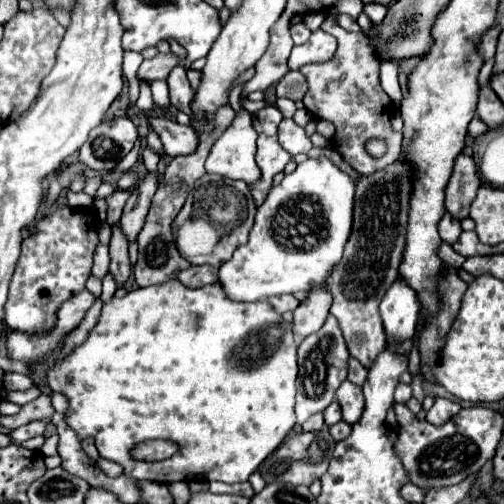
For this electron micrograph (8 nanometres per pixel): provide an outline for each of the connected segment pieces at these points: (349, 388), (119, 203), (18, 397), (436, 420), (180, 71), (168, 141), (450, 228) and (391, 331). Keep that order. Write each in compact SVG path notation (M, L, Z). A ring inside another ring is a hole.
M343 381L341 387L337 389L337 403L341 405L343 421L347 421L349 425L353 425L361 417L363 405L365 405L361 387L353 385L351 381Z
M117 189L114 193L107 197L107 223L109 225L116 224L125 207L127 199L130 197L131 192L129 190L119 190Z
M34 385L27 391L9 391L7 399L18 405L26 404L41 395L40 390Z
M437 397L435 405L427 411L427 421L431 425L445 425L445 421L451 421L459 409L461 409L459 403Z
M177 65L169 77L167 77L167 83L169 83L169 95L171 95L171 103L189 115L189 105L193 101L193 93L195 89L189 85L187 81L187 73L185 73L185 67L183 65Z
M149 119L153 129L159 133L165 153L171 157L193 153L197 149L197 133L193 133L193 127L189 125L179 125L177 121L171 119Z
M445 213L445 217L443 217L441 223L439 223L439 235L441 235L441 241L453 245L453 243L457 243L457 237L459 237L461 233L463 233L463 231L461 231L459 221L453 219L449 213Z
M397 279L379 305L387 339L389 337L397 337L397 341L411 339L415 335L419 309L421 305L415 297L415 291L407 287L405 281Z

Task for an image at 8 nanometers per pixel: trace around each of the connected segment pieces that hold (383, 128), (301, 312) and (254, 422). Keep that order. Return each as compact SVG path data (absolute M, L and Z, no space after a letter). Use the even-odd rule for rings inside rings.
M327 15L321 29L337 39L337 53L325 63L303 65L299 71L305 75L309 89L303 97L305 109L315 119L325 119L335 125L335 135L331 139L335 151L361 175L371 175L375 171L391 165L401 153L401 132L391 129L389 111L391 99L381 89L379 83L379 61L373 45L365 33L351 33L335 23L333 15ZM371 137L383 137L387 141L387 155L383 159L371 159L365 153L365 141Z
M325 285L321 289L313 289L309 297L297 307L293 313L293 333L299 337L307 337L309 333L317 333L325 323L331 307L331 293Z
M171 279L161 285L151 285L151 287L141 287L135 291L129 291L125 297L117 299L113 297L107 305L101 309L99 323L87 337L87 341L77 347L65 361L57 361L55 367L49 373L49 387L51 391L63 393L69 397L69 409L65 413L65 419L69 427L79 435L79 439L93 437L95 445L99 449L99 455L115 461L123 467L123 473L133 479L147 479L147 481L161 481L161 483L175 483L175 481L223 481L223 483L239 483L247 481L251 473L277 449L277 445L287 437L287 433L295 425L295 379L297 379L297 345L293 341L291 325L275 313L275 309L267 301L257 301L257 303L237 303L229 301L225 297L225 291L221 285L211 283L199 289L189 289L177 279ZM147 439L169 439L179 445L179 451L157 463L145 463L145 461L133 461L129 451L133 445L139 441Z

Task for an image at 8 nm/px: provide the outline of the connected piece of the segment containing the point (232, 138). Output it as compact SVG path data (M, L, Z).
M241 111L227 127L227 131L211 147L205 161L207 173L223 175L229 179L243 179L247 185L261 179L255 161L258 134L251 127L251 113Z

